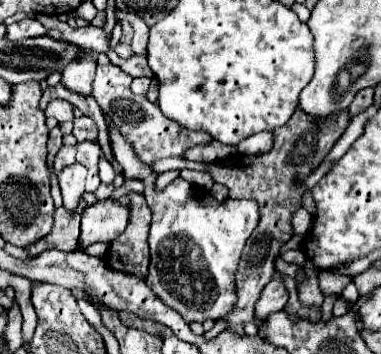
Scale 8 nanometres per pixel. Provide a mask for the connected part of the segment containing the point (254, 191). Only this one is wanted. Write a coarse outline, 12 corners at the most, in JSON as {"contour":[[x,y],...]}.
{"contour":[[301,107],[263,155],[231,155],[207,173],[231,197],[259,203],[259,225],[237,265],[243,323],[291,239],[307,177],[351,121]]}

